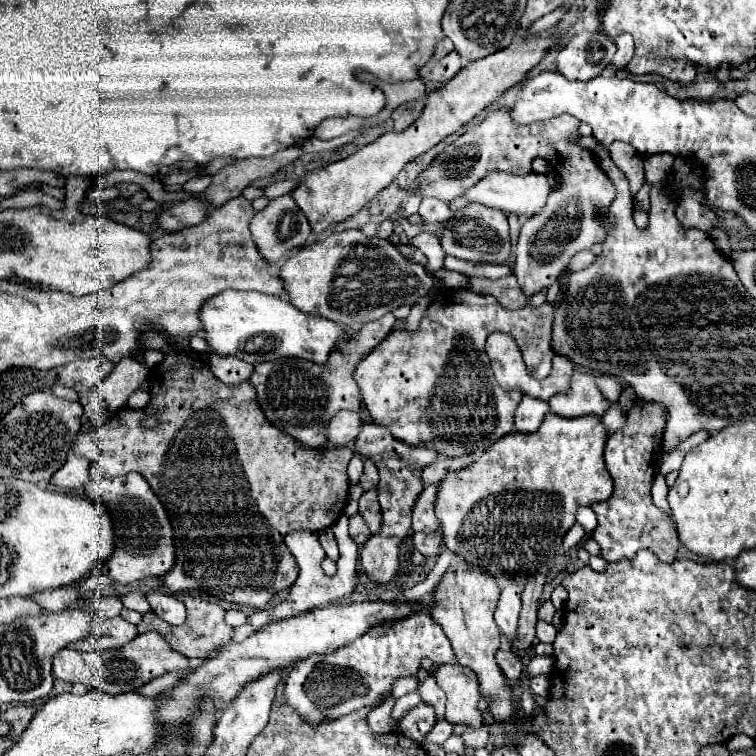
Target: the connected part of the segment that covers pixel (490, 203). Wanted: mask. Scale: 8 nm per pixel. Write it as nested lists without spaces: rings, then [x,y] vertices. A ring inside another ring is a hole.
[[[490,173],[476,187],[466,191],[464,197],[474,203],[482,203],[486,207],[494,207],[500,211],[516,213],[522,217],[534,217],[542,211],[542,205],[546,205],[548,193],[550,193],[550,183],[546,175],[530,173],[522,177],[522,175],[510,175],[510,173]]]

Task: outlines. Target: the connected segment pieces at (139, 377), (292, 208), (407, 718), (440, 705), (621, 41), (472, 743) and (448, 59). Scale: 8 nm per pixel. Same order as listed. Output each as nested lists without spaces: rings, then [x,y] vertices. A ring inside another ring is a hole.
[[[124,359],[120,361],[114,371],[102,381],[100,393],[106,399],[110,411],[118,411],[126,407],[128,397],[140,387],[142,381],[146,381],[148,371],[142,363],[136,359]]]
[[[290,195],[272,199],[268,203],[266,209],[258,211],[250,223],[250,231],[252,231],[252,239],[256,243],[256,249],[260,251],[260,255],[268,261],[268,263],[278,263],[280,259],[284,259],[292,249],[306,245],[310,231],[308,219],[306,215],[298,209],[298,205],[294,205],[294,199]]]
[[[420,703],[418,707],[414,707],[412,711],[408,711],[402,717],[402,721],[398,723],[398,729],[406,737],[420,743],[422,737],[426,737],[426,733],[436,725],[436,721],[438,721],[438,717],[436,717],[434,709],[430,709],[430,705],[426,705],[426,703]]]
[[[428,675],[428,677],[422,681],[422,685],[420,685],[420,695],[422,695],[422,701],[430,703],[430,705],[436,709],[438,717],[442,719],[442,717],[444,717],[446,697],[444,697],[444,691],[438,687],[438,683],[436,683],[436,679],[434,679],[432,675]]]
[[[620,33],[618,37],[614,37],[614,43],[618,47],[618,51],[614,55],[614,65],[624,67],[634,55],[634,41],[632,41],[630,33]]]
[[[482,725],[482,729],[466,729],[466,733],[462,733],[462,739],[466,749],[484,747],[488,741],[488,725]]]
[[[452,51],[450,55],[446,55],[444,59],[430,59],[422,69],[420,69],[420,77],[426,81],[434,81],[434,83],[446,83],[450,81],[458,71],[462,69],[462,61],[460,55],[456,51]]]

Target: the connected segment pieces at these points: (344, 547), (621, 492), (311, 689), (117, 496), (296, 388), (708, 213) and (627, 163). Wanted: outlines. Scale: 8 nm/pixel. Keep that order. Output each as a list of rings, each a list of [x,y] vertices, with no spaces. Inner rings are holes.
[[[342,515],[338,519],[338,523],[334,525],[334,533],[336,533],[336,541],[338,541],[338,549],[340,549],[340,557],[338,557],[338,571],[334,577],[326,577],[322,573],[322,559],[324,559],[324,549],[318,541],[318,535],[316,533],[310,533],[310,531],[296,531],[296,533],[290,533],[286,537],[286,545],[288,549],[292,551],[292,555],[296,557],[296,563],[300,567],[300,575],[296,579],[296,583],[290,587],[288,591],[288,597],[286,601],[282,601],[280,605],[272,607],[272,609],[264,609],[264,611],[256,611],[252,617],[250,617],[250,623],[254,625],[254,629],[260,629],[268,623],[274,623],[274,621],[280,621],[284,617],[292,617],[292,615],[298,615],[298,613],[304,613],[312,607],[320,607],[320,605],[330,605],[330,603],[336,603],[344,597],[348,597],[356,585],[358,585],[358,579],[356,579],[356,557],[358,557],[358,545],[352,541],[352,537],[348,535],[348,517]]]
[[[636,401],[634,407],[626,413],[626,427],[608,437],[604,459],[614,479],[614,493],[608,501],[592,505],[598,517],[598,527],[594,529],[592,539],[600,545],[600,557],[608,563],[620,561],[622,557],[632,559],[640,549],[652,551],[664,563],[672,563],[676,559],[680,541],[672,525],[672,519],[668,513],[660,511],[652,503],[650,495],[654,475],[660,467],[664,425],[666,411],[662,409],[662,405]]]
[[[418,611],[398,621],[382,621],[334,653],[312,655],[296,663],[288,675],[284,701],[300,715],[308,717],[310,725],[316,727],[324,719],[336,719],[362,707],[376,705],[384,693],[392,691],[394,679],[416,677],[422,659],[442,665],[452,663],[454,653],[442,627],[428,613]]]
[[[128,473],[114,479],[90,479],[84,487],[90,501],[100,503],[110,513],[114,525],[114,553],[104,561],[106,573],[116,583],[128,585],[144,577],[162,577],[174,565],[174,537],[170,519],[140,473]]]
[[[392,313],[372,321],[370,325],[362,325],[356,331],[350,331],[350,337],[340,339],[336,349],[330,353],[326,363],[312,363],[304,359],[276,359],[268,363],[258,363],[250,377],[250,383],[256,387],[258,403],[266,415],[266,419],[278,427],[280,431],[292,435],[306,447],[322,447],[326,445],[326,425],[334,413],[348,409],[358,411],[362,405],[362,393],[358,391],[358,383],[354,381],[354,369],[366,353],[370,353],[396,325],[396,317]]]
[[[684,189],[678,199],[678,219],[686,227],[696,227],[700,231],[712,231],[718,223],[718,215],[702,203],[702,191]]]
[[[614,141],[608,146],[608,153],[612,157],[612,161],[624,171],[624,175],[628,177],[630,183],[630,191],[632,195],[638,193],[638,189],[644,185],[644,159],[639,155],[636,149],[630,144]]]

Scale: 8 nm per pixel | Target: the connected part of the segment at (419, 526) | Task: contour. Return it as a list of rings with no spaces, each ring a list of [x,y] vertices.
[[[440,483],[438,485],[428,485],[422,491],[422,495],[418,497],[418,501],[414,505],[414,515],[412,515],[412,529],[414,531],[426,531],[426,529],[438,531],[440,529],[438,519],[434,515],[434,505],[436,505],[438,489],[440,489]]]

